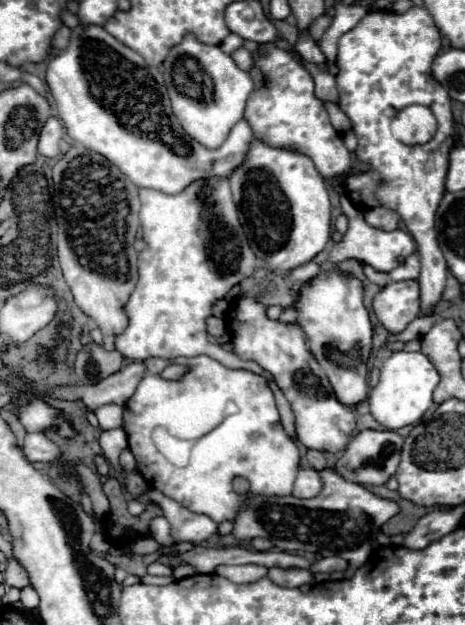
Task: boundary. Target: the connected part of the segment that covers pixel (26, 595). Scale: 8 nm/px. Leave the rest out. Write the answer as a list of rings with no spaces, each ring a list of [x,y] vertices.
[[[24,587],[24,589],[22,589],[20,603],[22,603],[26,609],[36,609],[38,603],[40,603],[40,597],[38,597],[38,593],[36,593],[32,587]]]

